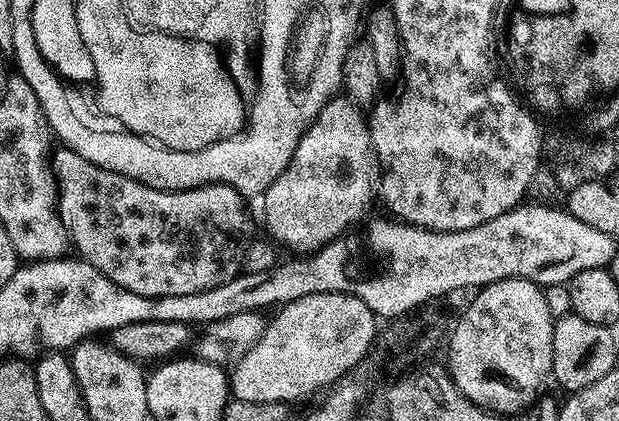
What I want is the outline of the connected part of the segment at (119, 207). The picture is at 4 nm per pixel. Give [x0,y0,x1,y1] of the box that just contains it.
[52,147,252,297]

